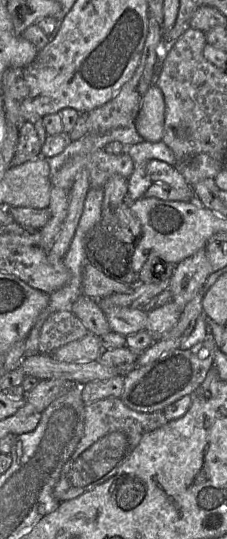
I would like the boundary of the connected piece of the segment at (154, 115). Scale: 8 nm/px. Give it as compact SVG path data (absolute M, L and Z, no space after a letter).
M151 85L142 98L136 116L136 130L145 141L153 143L162 141L164 120L165 102L163 93L157 86Z

